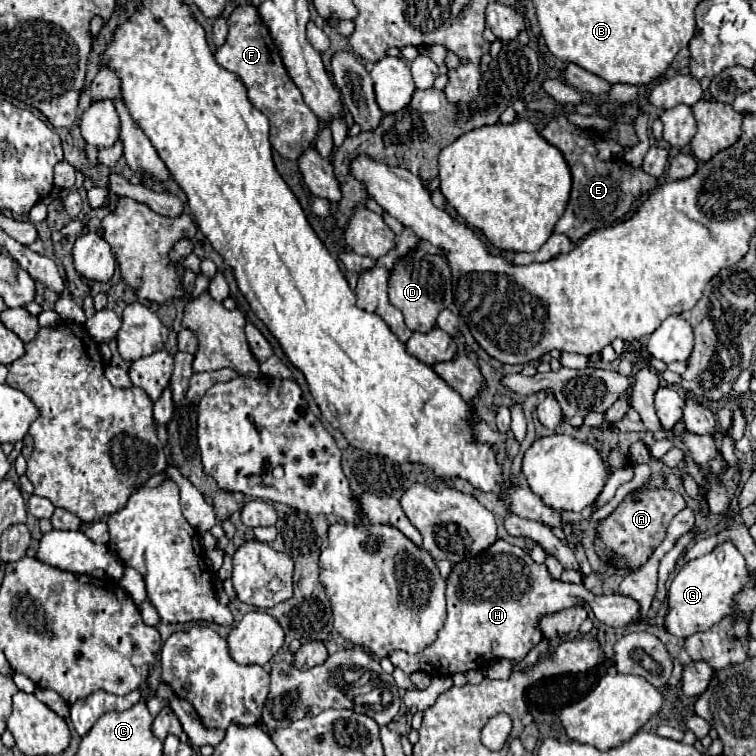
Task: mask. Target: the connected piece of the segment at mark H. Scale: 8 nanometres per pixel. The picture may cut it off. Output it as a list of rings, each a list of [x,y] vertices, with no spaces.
[[[497,539],[489,549],[453,565],[447,577],[445,625],[437,633],[437,639],[431,643],[431,647],[421,653],[421,657],[427,657],[425,661],[431,669],[415,669],[415,657],[409,659],[409,655],[403,651],[393,651],[389,659],[405,673],[427,671],[429,675],[431,671],[435,675],[467,673],[493,659],[521,661],[539,643],[539,639],[543,639],[537,627],[541,615],[585,603],[589,603],[595,617],[609,627],[647,623],[647,617],[641,615],[641,607],[635,599],[621,593],[595,597],[583,587],[583,583],[575,585],[553,579],[545,563],[535,563],[521,547]]]

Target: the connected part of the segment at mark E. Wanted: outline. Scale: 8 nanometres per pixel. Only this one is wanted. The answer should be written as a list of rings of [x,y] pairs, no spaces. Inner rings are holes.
[[[557,113],[541,131],[541,135],[553,143],[555,147],[561,149],[565,155],[571,173],[573,173],[573,189],[571,189],[571,199],[569,205],[563,213],[563,217],[557,221],[555,231],[557,233],[567,233],[573,243],[583,239],[595,229],[609,227],[617,221],[621,221],[635,205],[639,195],[649,193],[657,187],[657,179],[647,175],[643,169],[631,167],[627,163],[621,163],[619,159],[613,161],[601,161],[597,159],[597,149],[593,143],[593,131],[579,131],[577,125],[573,125],[565,113]],[[607,219],[607,225],[605,221]]]

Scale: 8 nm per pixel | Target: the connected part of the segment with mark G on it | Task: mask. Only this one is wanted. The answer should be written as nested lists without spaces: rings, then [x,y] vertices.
[[[731,541],[717,545],[703,557],[687,561],[669,587],[669,611],[665,615],[667,631],[677,637],[689,637],[697,631],[707,631],[723,617],[733,613],[733,599],[747,583],[749,575],[745,559]]]

